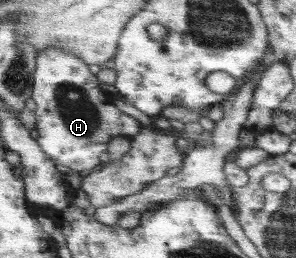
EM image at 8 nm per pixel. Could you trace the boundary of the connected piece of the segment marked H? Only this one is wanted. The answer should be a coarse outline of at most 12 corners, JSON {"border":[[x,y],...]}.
{"border":[[50,47],[32,76],[37,142],[97,170],[138,119],[108,102],[80,57]]}

